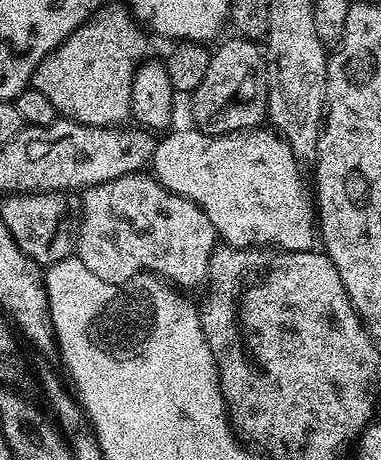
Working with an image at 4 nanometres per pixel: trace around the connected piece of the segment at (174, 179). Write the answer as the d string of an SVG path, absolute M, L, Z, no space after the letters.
M196 129L170 130L153 150L151 174L174 195L198 203L228 246L246 246L246 223L261 234L262 244L279 244L283 251L310 250L311 243L305 239L315 235L314 200L305 196L299 160L289 143L276 130L265 130L215 136Z

